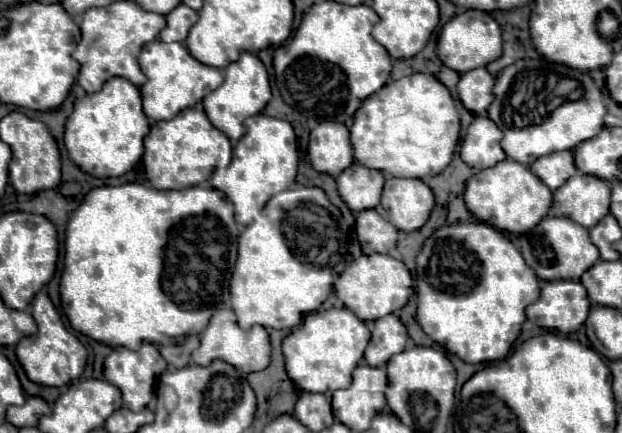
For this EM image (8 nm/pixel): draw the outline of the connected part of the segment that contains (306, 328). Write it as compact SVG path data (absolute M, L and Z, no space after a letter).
M348 308L318 310L304 316L304 322L292 330L282 342L286 372L290 380L304 392L334 392L348 388L352 370L364 356L370 330Z

